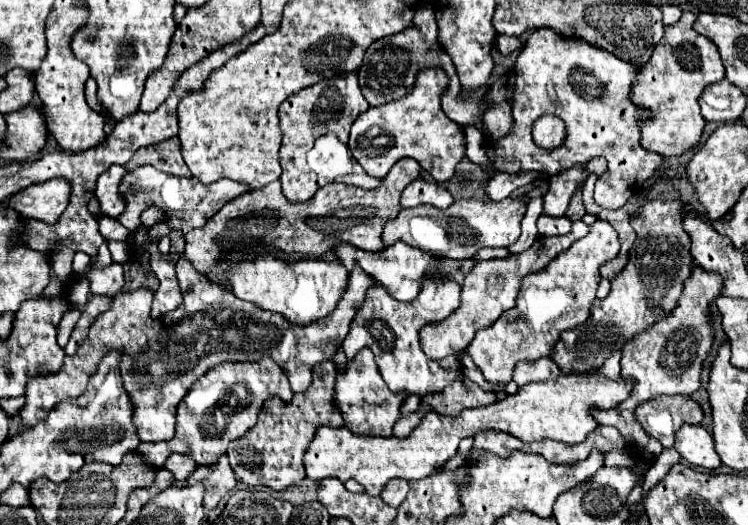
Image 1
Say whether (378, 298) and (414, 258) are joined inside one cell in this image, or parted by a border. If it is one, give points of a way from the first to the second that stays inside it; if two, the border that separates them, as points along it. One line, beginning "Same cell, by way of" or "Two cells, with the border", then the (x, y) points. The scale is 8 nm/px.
Two cells, with the border (381, 285), (395, 300), (407, 303), (412, 302), (419, 295), (419, 290), (421, 289), (423, 278), (432, 275), (440, 275)

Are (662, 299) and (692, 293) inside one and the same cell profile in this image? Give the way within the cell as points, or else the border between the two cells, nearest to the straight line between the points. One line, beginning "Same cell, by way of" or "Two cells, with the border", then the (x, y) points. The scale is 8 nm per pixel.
Two cells, with the border (654, 326), (658, 321), (663, 320), (665, 316), (670, 315), (671, 310), (677, 306), (677, 302), (683, 293), (685, 280), (691, 275), (691, 266)

